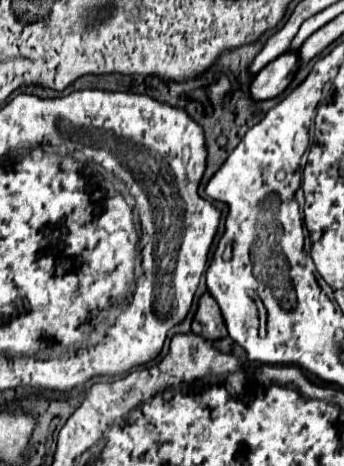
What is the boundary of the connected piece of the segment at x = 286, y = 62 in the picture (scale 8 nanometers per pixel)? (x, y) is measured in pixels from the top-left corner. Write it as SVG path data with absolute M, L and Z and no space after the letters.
M294 52L282 54L280 58L264 66L264 70L258 72L258 76L254 76L254 82L250 84L250 98L258 98L258 102L276 98L292 82L296 70L298 56Z

